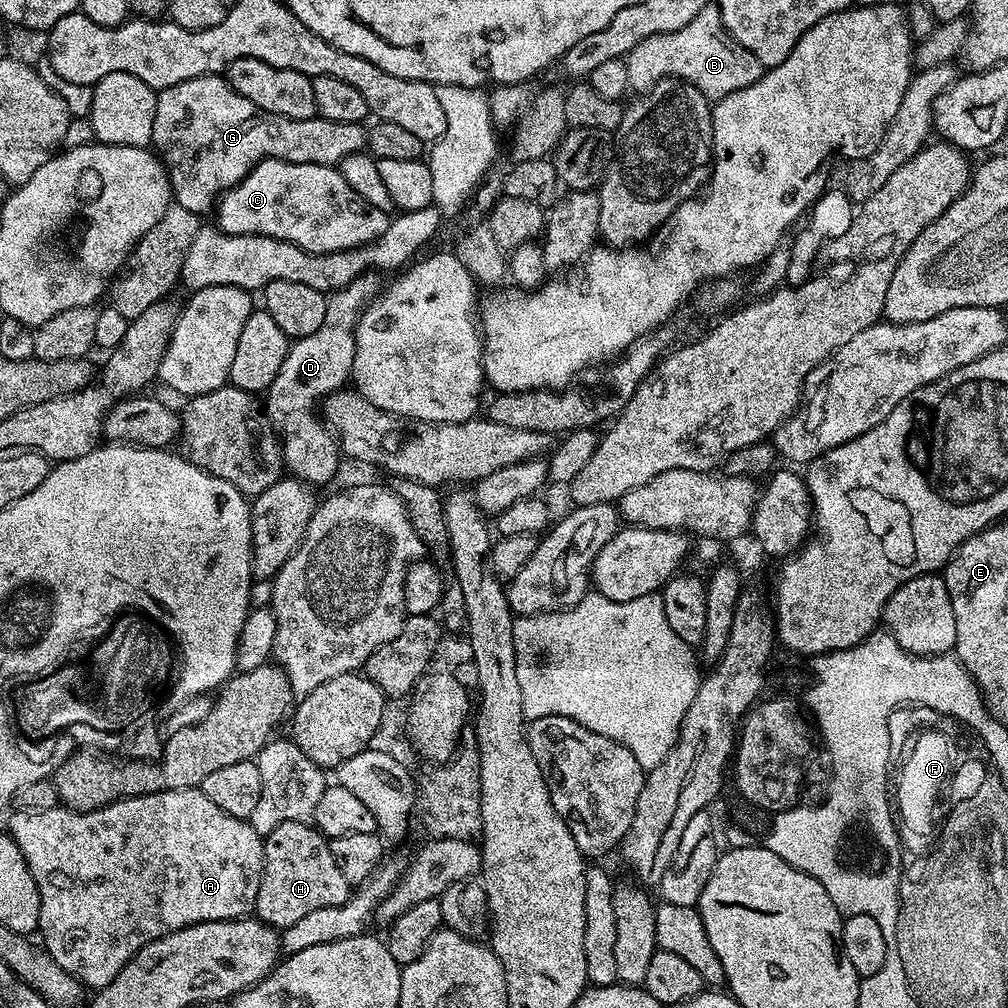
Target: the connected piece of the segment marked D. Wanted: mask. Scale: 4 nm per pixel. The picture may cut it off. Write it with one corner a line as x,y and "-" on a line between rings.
376,274
360,276
350,282
350,286
328,296
322,326
318,326
314,334
299,337
289,347
286,362
282,362
282,370
278,370
278,378
274,378
263,401
264,410
284,448
285,469
295,479
313,486
330,483
340,468
340,445
318,409
325,396
341,391
347,385
344,383
349,383
354,366
356,324
364,309
381,291
380,280

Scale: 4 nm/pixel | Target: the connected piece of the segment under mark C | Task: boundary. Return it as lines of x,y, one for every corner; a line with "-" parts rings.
263,160
219,197
215,223
226,234
269,236
290,242
307,252
341,252
369,244
385,233
390,216
370,206
335,167

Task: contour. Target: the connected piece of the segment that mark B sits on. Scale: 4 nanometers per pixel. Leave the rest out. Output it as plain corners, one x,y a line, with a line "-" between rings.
712,2
698,10
698,14
677,32
654,34
638,42
638,46
629,50
624,64
629,74
628,87
633,93
643,94
665,76
674,76
693,84
709,102
721,100
723,96
758,82
766,71
764,64
758,62
750,50
731,40
724,28
722,14

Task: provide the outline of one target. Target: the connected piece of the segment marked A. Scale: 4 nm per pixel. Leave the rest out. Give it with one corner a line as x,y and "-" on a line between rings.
183,788
182,790
166,790
158,794
131,796
125,800
115,800
113,804
108,804
105,808
99,808
93,812
73,812
71,808
57,806
50,810
42,810
41,812
16,810
13,813
13,816
8,820
8,825
6,825
6,831
9,836
14,838
14,842
18,842
18,850
22,850
22,858
26,862
26,866
30,866
30,874
34,874
34,882
40,891
40,926
38,932
39,935
44,935
44,941
42,941
43,947
52,956
54,962
62,970
68,971
74,979
79,980
85,989
90,990
92,988
91,990
99,990
110,982
114,982
114,978
122,970
122,966
126,966
126,962
130,962
130,958
134,958
134,954
138,954
138,950
142,946
146,946
150,942
154,942
174,930
182,930
186,926
194,926
202,922
210,922
211,920
238,920
247,917
256,907
258,886
262,882
262,870
264,869
264,837
257,834
254,826
248,820
239,820
230,814
226,814
226,810
218,810
218,806
214,806
214,802
210,802
210,798
206,798
206,794
202,794
199,788

